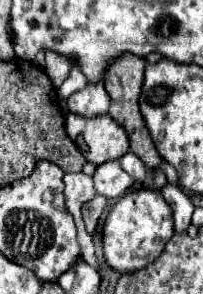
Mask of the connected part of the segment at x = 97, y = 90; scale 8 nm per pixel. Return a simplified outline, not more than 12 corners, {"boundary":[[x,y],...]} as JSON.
{"boundary":[[103,81],[87,85],[67,99],[69,111],[81,117],[107,113]]}

